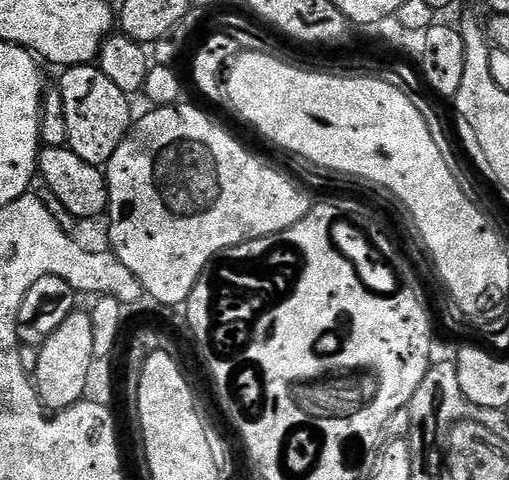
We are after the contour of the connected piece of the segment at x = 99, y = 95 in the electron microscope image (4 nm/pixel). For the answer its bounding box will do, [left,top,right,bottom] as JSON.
[60,64,132,167]

